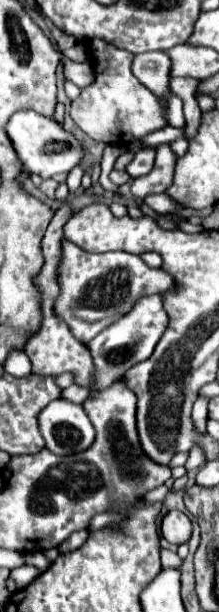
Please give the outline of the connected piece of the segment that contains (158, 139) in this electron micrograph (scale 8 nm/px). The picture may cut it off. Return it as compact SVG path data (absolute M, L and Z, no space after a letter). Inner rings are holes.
M157 129L157 131L149 133L149 135L145 135L141 141L147 143L149 147L157 147L161 143L173 143L175 139L183 137L183 133L185 133L183 129Z

